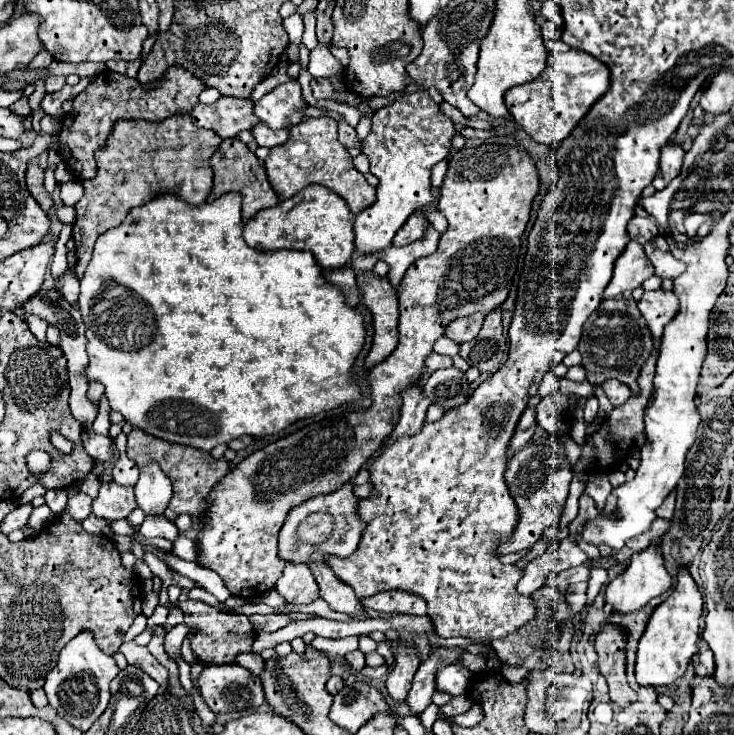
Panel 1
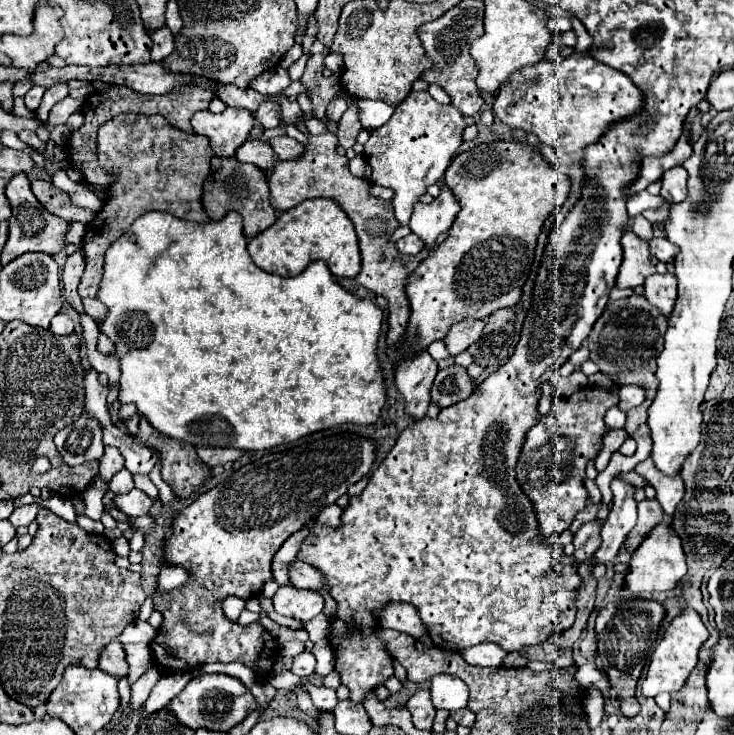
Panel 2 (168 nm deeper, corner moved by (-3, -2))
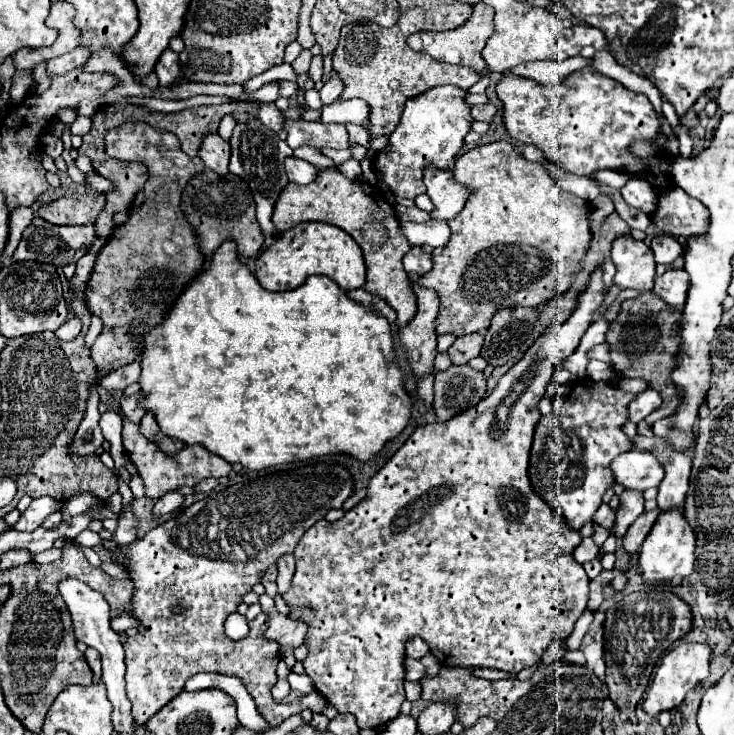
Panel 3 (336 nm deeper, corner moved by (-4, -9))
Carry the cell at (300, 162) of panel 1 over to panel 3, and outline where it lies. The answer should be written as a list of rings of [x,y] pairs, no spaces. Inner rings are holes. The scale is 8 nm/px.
[[[320,170],[318,178],[308,186],[288,184],[280,194],[274,216],[274,226],[278,232],[286,232],[300,222],[326,222],[348,232],[354,242],[362,248],[366,262],[366,284],[364,288],[370,294],[384,298],[398,314],[396,324],[406,326],[416,314],[416,296],[412,292],[412,284],[408,274],[402,268],[402,258],[406,250],[410,250],[410,242],[400,230],[400,222],[392,204],[384,200],[384,194],[370,184],[348,180],[344,174],[334,170]]]

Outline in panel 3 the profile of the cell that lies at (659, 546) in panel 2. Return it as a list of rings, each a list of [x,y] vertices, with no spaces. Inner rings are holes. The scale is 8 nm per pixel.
[[[668,510],[666,514],[660,512],[640,548],[640,568],[644,578],[682,582],[682,578],[690,576],[694,570],[694,560],[696,560],[694,550],[696,550],[696,534],[694,528],[688,526],[684,514],[680,510]]]

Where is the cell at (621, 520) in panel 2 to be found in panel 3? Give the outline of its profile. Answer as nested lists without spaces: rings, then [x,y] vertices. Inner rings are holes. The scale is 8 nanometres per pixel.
[[[632,450],[618,456],[612,462],[612,472],[616,484],[622,484],[624,488],[646,490],[662,482],[662,466],[658,466],[658,458],[646,450]]]

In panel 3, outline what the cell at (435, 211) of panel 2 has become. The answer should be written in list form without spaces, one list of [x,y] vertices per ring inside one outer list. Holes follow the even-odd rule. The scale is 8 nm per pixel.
[[[426,168],[424,184],[428,188],[426,194],[436,206],[430,218],[436,218],[436,220],[452,220],[464,208],[466,200],[472,194],[470,188],[454,182],[454,176],[448,168],[446,170]]]

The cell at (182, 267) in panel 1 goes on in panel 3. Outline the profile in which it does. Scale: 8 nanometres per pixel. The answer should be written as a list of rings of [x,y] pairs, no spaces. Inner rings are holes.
[[[226,240],[208,262],[208,268],[186,286],[174,308],[168,312],[166,320],[146,334],[142,360],[140,386],[146,394],[142,406],[156,414],[160,430],[172,438],[182,440],[184,444],[200,444],[226,462],[242,464],[248,470],[262,470],[286,462],[302,462],[326,454],[348,454],[360,462],[368,462],[408,426],[412,414],[412,398],[406,392],[404,372],[398,368],[390,324],[384,316],[378,316],[370,308],[350,300],[346,292],[326,276],[310,276],[300,288],[290,292],[268,292],[258,286],[256,276],[248,270],[246,264],[240,262],[236,244],[232,240]]]

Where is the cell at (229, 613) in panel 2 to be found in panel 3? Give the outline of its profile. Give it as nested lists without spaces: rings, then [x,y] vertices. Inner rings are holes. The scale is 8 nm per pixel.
[[[230,614],[226,620],[226,634],[232,640],[240,640],[248,636],[248,620],[240,614]]]

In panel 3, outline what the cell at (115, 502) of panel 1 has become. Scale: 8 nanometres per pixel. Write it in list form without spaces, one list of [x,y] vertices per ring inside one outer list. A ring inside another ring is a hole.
[[[170,492],[170,494],[164,494],[162,498],[156,500],[154,504],[154,516],[164,516],[164,514],[172,514],[176,510],[182,508],[182,502],[184,502],[184,496],[180,492]]]

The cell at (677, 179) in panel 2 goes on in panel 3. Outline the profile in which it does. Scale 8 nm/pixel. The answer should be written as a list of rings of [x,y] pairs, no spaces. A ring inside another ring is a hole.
[[[674,186],[658,198],[658,210],[652,216],[652,224],[672,236],[692,238],[706,234],[710,216],[698,198],[692,198],[682,188]]]

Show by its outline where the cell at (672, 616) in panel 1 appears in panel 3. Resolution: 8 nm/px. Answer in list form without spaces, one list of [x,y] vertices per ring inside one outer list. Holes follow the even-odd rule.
[[[682,642],[678,646],[674,646],[672,650],[668,650],[662,658],[662,664],[656,670],[656,676],[652,680],[650,692],[642,704],[644,712],[650,716],[658,716],[664,710],[674,710],[682,704],[684,696],[688,690],[692,690],[694,686],[706,682],[708,678],[708,664],[710,664],[710,648],[708,644],[692,644],[692,642]]]

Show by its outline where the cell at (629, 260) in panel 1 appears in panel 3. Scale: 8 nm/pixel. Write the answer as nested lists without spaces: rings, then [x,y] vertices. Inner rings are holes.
[[[630,234],[618,236],[612,242],[612,262],[616,266],[614,284],[620,288],[650,290],[654,284],[654,254],[644,244],[634,240]]]

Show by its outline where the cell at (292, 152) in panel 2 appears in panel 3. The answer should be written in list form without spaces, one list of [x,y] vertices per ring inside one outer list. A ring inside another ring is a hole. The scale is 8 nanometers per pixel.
[[[292,156],[292,158],[286,158],[286,176],[290,182],[302,186],[302,184],[314,182],[314,178],[318,176],[318,170],[310,162]]]

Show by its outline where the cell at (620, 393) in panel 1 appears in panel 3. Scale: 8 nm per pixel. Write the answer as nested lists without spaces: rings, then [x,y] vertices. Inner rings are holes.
[[[644,390],[642,394],[636,396],[634,402],[630,402],[628,412],[630,412],[630,420],[632,422],[640,422],[644,420],[648,414],[652,414],[658,406],[662,404],[662,396],[656,390]]]

